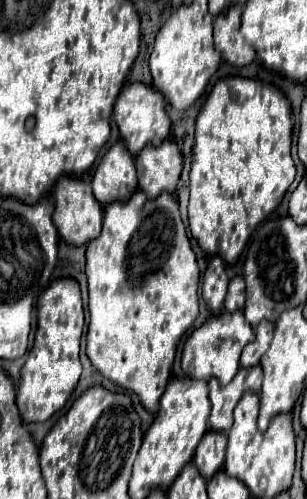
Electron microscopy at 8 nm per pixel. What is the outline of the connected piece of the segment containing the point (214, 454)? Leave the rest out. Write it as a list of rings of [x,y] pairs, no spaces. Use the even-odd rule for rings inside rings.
[[[207,432],[203,440],[197,446],[197,452],[193,456],[193,462],[197,464],[197,470],[205,480],[213,476],[213,472],[219,472],[225,464],[225,450],[227,450],[227,436],[225,432]]]

